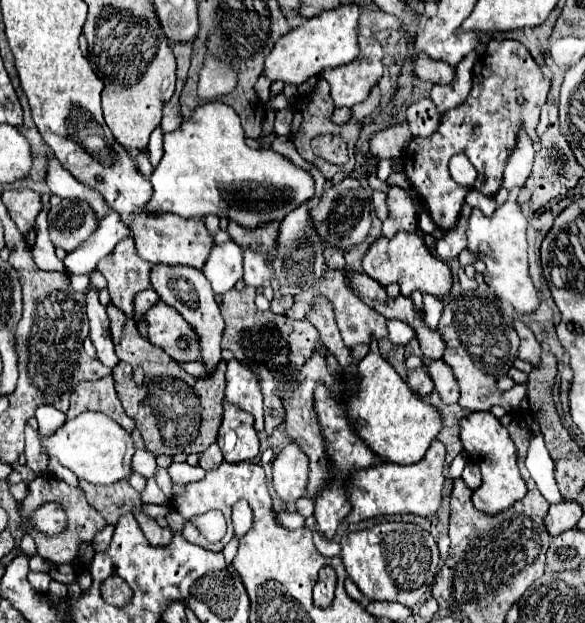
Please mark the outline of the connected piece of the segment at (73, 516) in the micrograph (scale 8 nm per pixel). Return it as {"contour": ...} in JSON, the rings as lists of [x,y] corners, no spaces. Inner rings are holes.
{"contour":[[[38,476],[36,480],[32,480],[30,486],[28,486],[28,496],[24,498],[24,504],[28,504],[28,502],[30,502],[30,504],[32,504],[32,502],[40,504],[40,502],[44,502],[44,498],[52,498],[54,502],[58,502],[58,504],[64,506],[66,516],[68,516],[68,526],[66,526],[66,530],[64,530],[62,534],[58,534],[58,536],[54,536],[54,538],[46,538],[44,534],[34,532],[34,542],[36,542],[36,546],[38,546],[38,554],[40,554],[44,560],[48,560],[50,564],[74,564],[76,560],[80,560],[80,544],[84,544],[84,542],[90,544],[90,542],[94,540],[94,536],[104,530],[106,520],[102,518],[102,514],[98,514],[98,512],[86,502],[84,494],[82,494],[78,488],[72,488],[72,486],[68,486],[64,480],[58,480],[58,478],[54,478],[54,476]]]}

